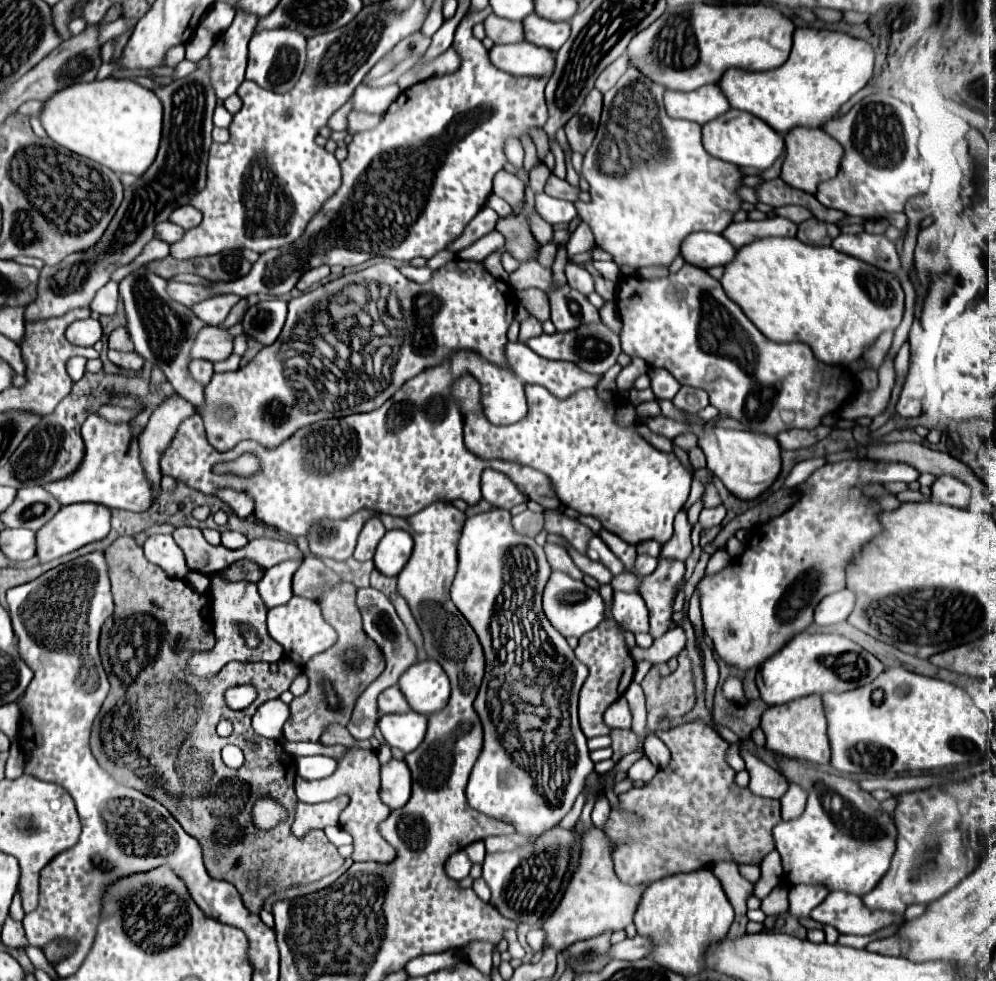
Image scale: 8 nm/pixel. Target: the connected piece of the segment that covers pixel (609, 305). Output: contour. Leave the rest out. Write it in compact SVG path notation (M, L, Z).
M607 300L607 302L603 304L603 308L599 310L599 314L601 314L603 324L607 324L615 334L621 332L621 318L619 318L619 314L617 314L617 308L615 308L615 302L613 302L613 300Z

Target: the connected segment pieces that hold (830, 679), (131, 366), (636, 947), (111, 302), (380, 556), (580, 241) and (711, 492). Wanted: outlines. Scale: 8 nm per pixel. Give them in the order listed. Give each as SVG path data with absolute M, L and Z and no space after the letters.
M801 632L761 664L763 680L757 686L761 698L767 704L775 706L811 694L823 696L827 692L855 690L863 684L871 684L881 672L885 672L885 664L845 636Z
M109 350L109 360L111 360L115 366L125 368L125 370L131 370L131 372L139 372L139 370L143 368L143 358L135 356L135 352L123 354L123 352Z
M643 936L627 938L619 944L613 944L607 954L613 960L639 960L639 958L647 956L647 940L643 940Z
M109 282L105 284L99 294L95 296L91 310L97 314L107 314L111 316L117 310L117 300L119 300L119 292L117 292L117 282Z
M389 530L377 546L375 568L387 576L397 576L413 550L413 538L405 530Z
M581 222L581 224L575 228L575 232L571 234L571 240L569 240L569 244L567 244L568 261L572 262L571 259L575 254L585 252L585 250L589 250L589 248L593 248L593 246L595 246L593 232L591 232L591 228L589 228L587 222Z
M710 473L710 477L711 477L711 481L706 487L707 490L705 491L704 497L703 497L705 508L712 508L722 504L721 499L718 495L717 489L713 483L714 475Z

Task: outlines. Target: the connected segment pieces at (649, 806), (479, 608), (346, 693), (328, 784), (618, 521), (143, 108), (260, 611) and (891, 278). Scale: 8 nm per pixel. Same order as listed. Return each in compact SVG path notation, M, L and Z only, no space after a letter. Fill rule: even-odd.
M691 722L677 726L669 732L657 732L657 736L671 750L671 764L667 770L659 770L657 776L647 782L643 788L631 788L625 794L619 794L623 808L639 814L643 818L641 826L627 824L615 810L605 826L607 836L615 840L615 872L625 884L651 884L659 878L691 872L705 866L711 866L717 860L733 860L737 864L759 864L773 848L771 830L781 822L781 804L779 800L753 796L747 788L739 788L733 778L735 770L725 762L725 752L729 744L707 724Z
M491 508L489 512L481 512L481 514L475 514L475 516L467 518L467 522L463 526L463 536L459 540L459 570L457 570L457 576L455 576L453 586L451 586L451 600L455 602L459 612L473 624L477 636L483 644L483 650L485 650L485 678L483 678L479 696L475 700L475 710L479 712L479 716L483 720L485 744L483 744L481 756L477 758L477 762L473 766L473 772L471 772L471 778L469 778L469 784L467 784L467 800L469 800L469 806L473 810L477 810L485 816L493 816L497 820L509 822L519 832L531 832L531 834L541 834L541 832L545 832L545 828L551 828L551 826L559 824L561 818L571 810L579 792L585 788L587 776L593 772L593 762L591 762L589 750L587 750L587 738L581 732L581 726L579 726L579 720L577 720L577 696L579 696L579 690L581 690L581 686L587 678L587 666L581 660L577 660L577 656L573 654L573 648L567 644L565 636L561 636L551 626L551 622L547 620L547 616L543 612L543 590L549 582L549 576L551 576L551 572L549 572L549 566L547 566L547 558L545 558L543 548L533 538L523 536L513 528L511 514L507 510Z
M341 582L323 592L317 600L323 618L335 628L339 640L329 650L313 656L307 662L305 674L309 678L311 690L291 702L291 720L285 724L285 738L293 742L315 742L331 724L347 726L361 692L383 672L385 660L381 650L373 640L367 638L361 626L361 612L357 608L357 588L351 582Z
M351 748L349 754L343 756L343 760L337 762L337 770L331 778L323 778L323 780L303 780L297 778L295 780L295 792L297 798L301 798L303 802L325 802L331 800L339 794L347 794L351 796L349 806L343 810L341 818L339 818L339 826L349 832L353 836L353 860L355 862L365 862L365 860L373 860L373 862L391 862L395 858L395 848L381 836L379 832L379 824L391 814L391 808L379 798L379 760L377 754L371 750L357 750Z
M471 374L459 376L451 386L451 394L459 400L461 414L469 414L463 422L465 426L465 446L481 458L503 458L543 472L557 494L557 498L577 510L579 514L591 514L601 520L603 528L617 534L629 544L639 544L643 540L659 540L665 544L673 536L673 518L683 508L689 498L692 476L681 466L675 454L665 454L647 444L635 430L619 428L613 422L613 410L607 410L599 400L595 388L583 388L567 398L553 396L545 386L527 384L525 388L529 400L529 416L511 426L493 426L483 414L481 406L481 386Z
M93 80L91 84L73 84L45 102L41 124L51 140L67 150L107 166L115 174L141 176L159 150L163 104L155 92L135 84L133 80Z
M211 574L211 614L213 614L213 632L217 636L217 644L215 648L207 650L207 652L191 652L189 660L187 660L187 670L191 674L195 674L197 678L213 678L227 662L231 660L239 660L239 662L258 662L264 661L274 663L282 659L284 654L283 647L273 640L267 630L267 608L263 598L259 596L257 584L249 582L249 580L241 580L241 582L231 582L227 578L223 578L221 574ZM238 624L247 624L253 628L256 634L261 638L261 644L257 648L249 648L245 644L245 640L241 638L241 634L237 632Z
M767 238L741 248L739 260L725 266L721 284L727 296L731 296L731 300L743 308L749 320L769 340L805 342L811 346L815 358L825 364L849 364L861 358L863 352L873 346L883 332L897 330L905 310L905 294L895 274L879 270L849 254L837 252L833 246L811 246L799 238Z

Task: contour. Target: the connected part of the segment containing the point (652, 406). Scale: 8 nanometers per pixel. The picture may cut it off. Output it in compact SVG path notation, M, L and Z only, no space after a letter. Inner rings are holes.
M656 399L640 404L638 408L636 407L636 413L638 417L642 417L641 419L657 417L661 415L660 406Z

